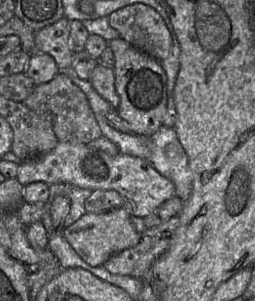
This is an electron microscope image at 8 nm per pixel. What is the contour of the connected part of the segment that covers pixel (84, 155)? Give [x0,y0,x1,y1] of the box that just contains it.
[16,142,176,218]

